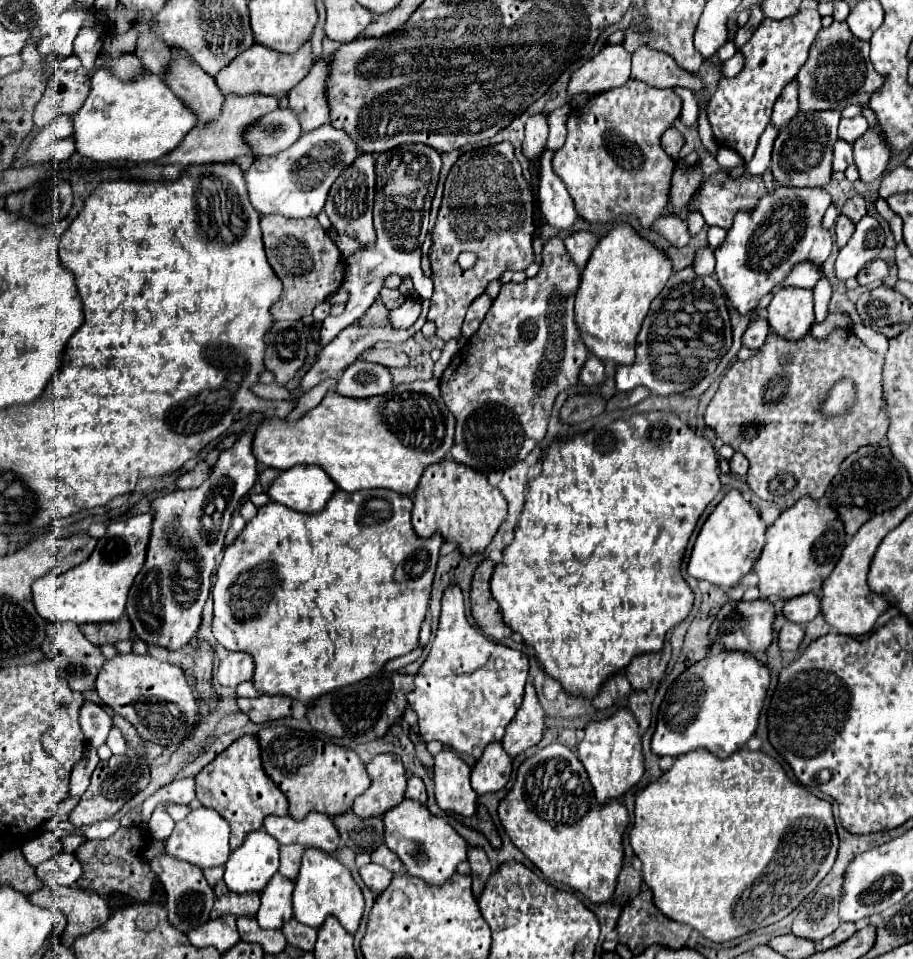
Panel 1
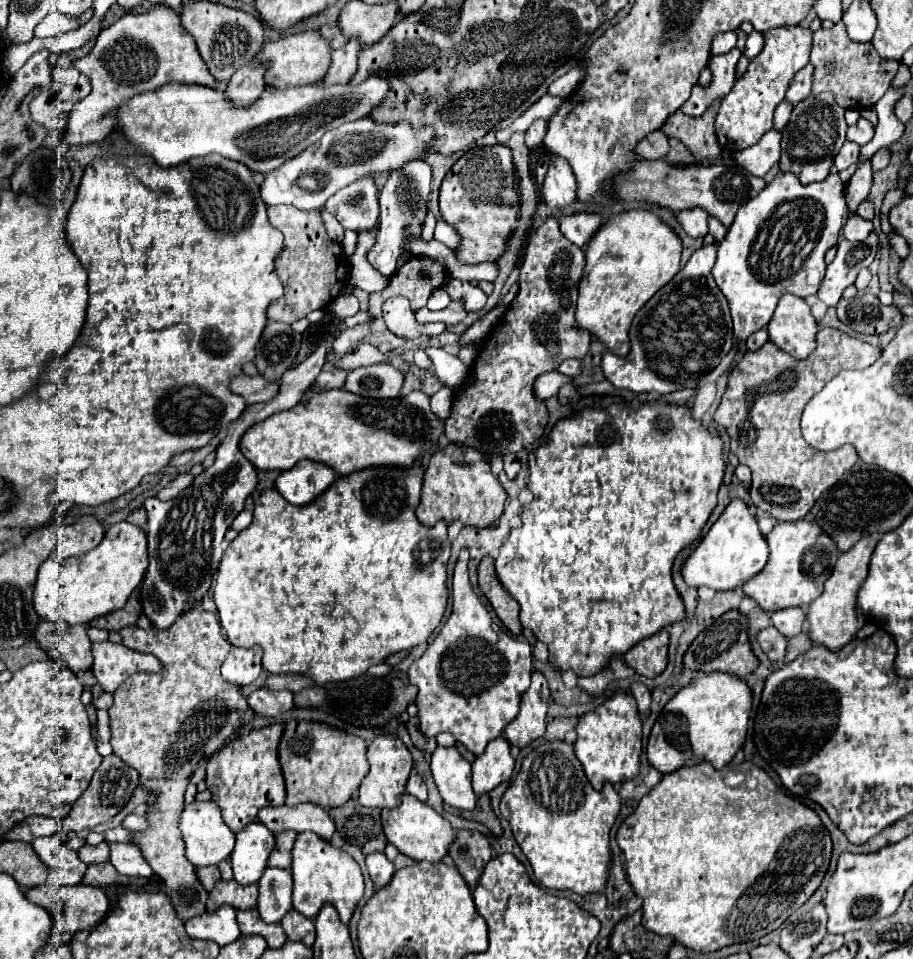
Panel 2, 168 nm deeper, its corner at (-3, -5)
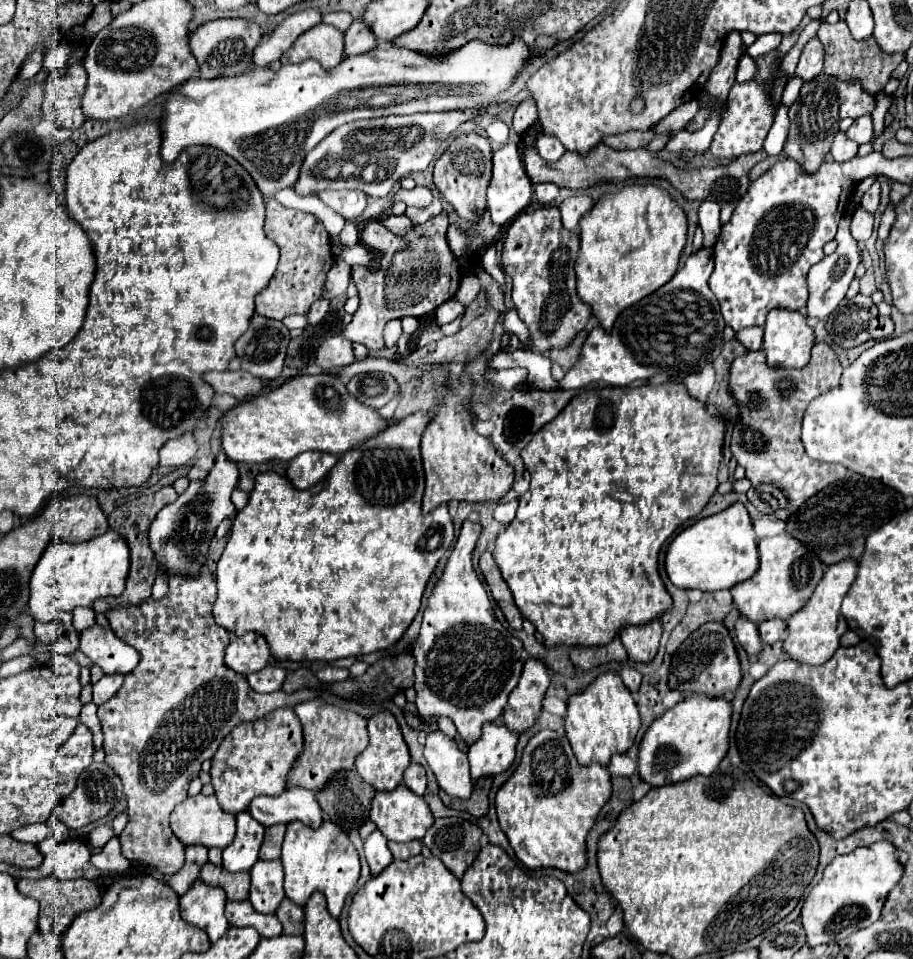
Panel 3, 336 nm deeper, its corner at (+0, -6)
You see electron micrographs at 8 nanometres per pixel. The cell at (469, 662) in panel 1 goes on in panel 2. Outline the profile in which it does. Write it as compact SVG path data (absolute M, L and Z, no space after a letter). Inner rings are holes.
M461 550L453 574L453 590L451 590L453 612L449 620L443 624L437 638L433 640L433 644L427 648L427 652L409 668L409 682L419 688L415 704L419 708L421 732L427 738L435 738L441 732L449 732L467 750L471 750L475 756L481 756L485 746L497 736L501 736L505 726L519 714L521 696L531 684L533 666L531 666L529 644L511 638L507 630L493 624L491 614L481 604L479 596L473 592L469 584L467 562L469 562L469 552Z

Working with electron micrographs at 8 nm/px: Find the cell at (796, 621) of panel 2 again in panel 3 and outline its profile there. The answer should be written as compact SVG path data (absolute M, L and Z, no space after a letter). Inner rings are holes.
M770 619L758 625L758 633L764 645L772 645L776 641L782 641L782 637L786 635L786 623L782 619Z

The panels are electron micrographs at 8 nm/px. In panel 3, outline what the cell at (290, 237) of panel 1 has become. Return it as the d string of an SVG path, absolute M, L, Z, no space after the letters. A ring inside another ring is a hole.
M276 199L266 201L264 231L266 237L278 245L280 263L268 287L264 287L264 291L256 295L256 313L268 319L284 319L292 313L304 315L310 305L320 299L326 273L334 263L330 251L330 235L326 233L322 221L318 221L314 215L282 207Z

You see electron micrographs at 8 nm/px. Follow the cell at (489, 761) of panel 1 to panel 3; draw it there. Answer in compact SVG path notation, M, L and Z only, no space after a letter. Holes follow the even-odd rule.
M504 723L484 725L480 741L474 741L468 749L472 779L476 781L480 777L498 775L506 771L514 761L516 743L518 743L518 733L512 733Z

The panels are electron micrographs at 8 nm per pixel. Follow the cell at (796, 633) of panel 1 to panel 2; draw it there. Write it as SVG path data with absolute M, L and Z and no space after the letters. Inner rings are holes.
M775 626L765 628L759 636L757 636L761 648L765 650L765 654L769 656L769 660L783 660L785 652L787 652L787 638L779 636L779 630Z

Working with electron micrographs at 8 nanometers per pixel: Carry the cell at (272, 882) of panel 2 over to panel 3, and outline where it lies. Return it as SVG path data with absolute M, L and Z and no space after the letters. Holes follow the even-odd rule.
M262 861L250 869L250 903L258 913L274 913L284 899L284 871L280 861Z

